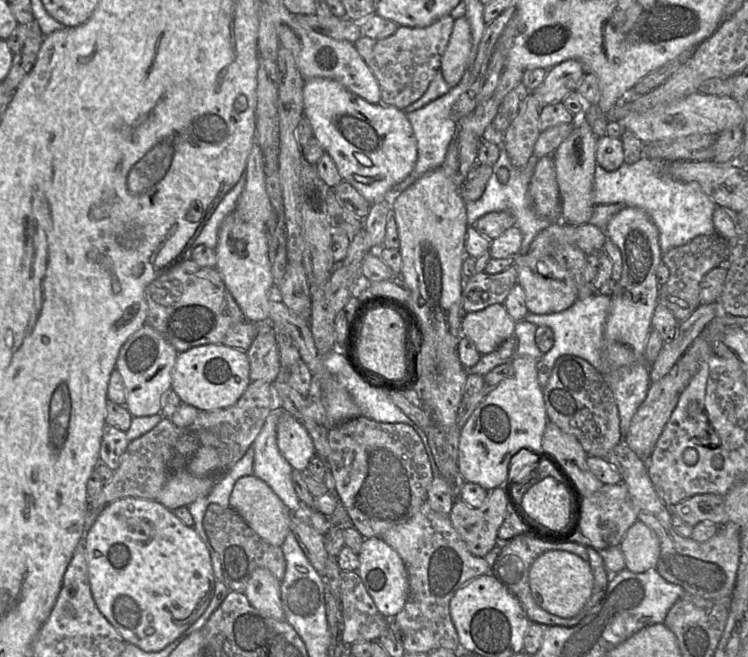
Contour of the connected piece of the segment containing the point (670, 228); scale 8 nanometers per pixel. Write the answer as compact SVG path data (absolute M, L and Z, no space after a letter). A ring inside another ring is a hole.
M642 156L634 164L623 163L614 171L606 171L596 164L593 184L595 205L621 204L645 211L659 232L662 254L681 246L699 235L714 233L713 212L717 205L697 182L682 182L663 173L665 161Z

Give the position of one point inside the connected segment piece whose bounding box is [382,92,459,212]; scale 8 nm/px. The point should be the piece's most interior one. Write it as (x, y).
(433, 126)

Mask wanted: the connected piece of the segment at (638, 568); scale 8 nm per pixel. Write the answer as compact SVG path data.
M637 520L619 545L625 566L631 572L642 573L655 568L660 555L660 542L655 532Z

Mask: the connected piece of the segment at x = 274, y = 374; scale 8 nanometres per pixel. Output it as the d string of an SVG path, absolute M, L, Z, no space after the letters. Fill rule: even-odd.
M271 323L254 324L258 325L258 334L246 351L250 379L273 384L280 376L280 356L274 328Z

